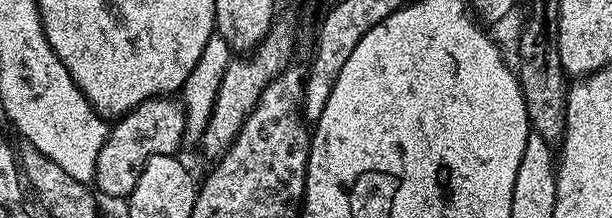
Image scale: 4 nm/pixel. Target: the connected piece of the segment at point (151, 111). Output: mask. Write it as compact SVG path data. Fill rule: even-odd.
M156 96L153 100L143 100L137 108L124 113L109 127L96 163L94 184L99 195L128 197L134 186L138 186L138 178L142 178L146 162L150 162L152 156L177 155L181 151L180 143L185 143L185 140L184 109L179 99Z

